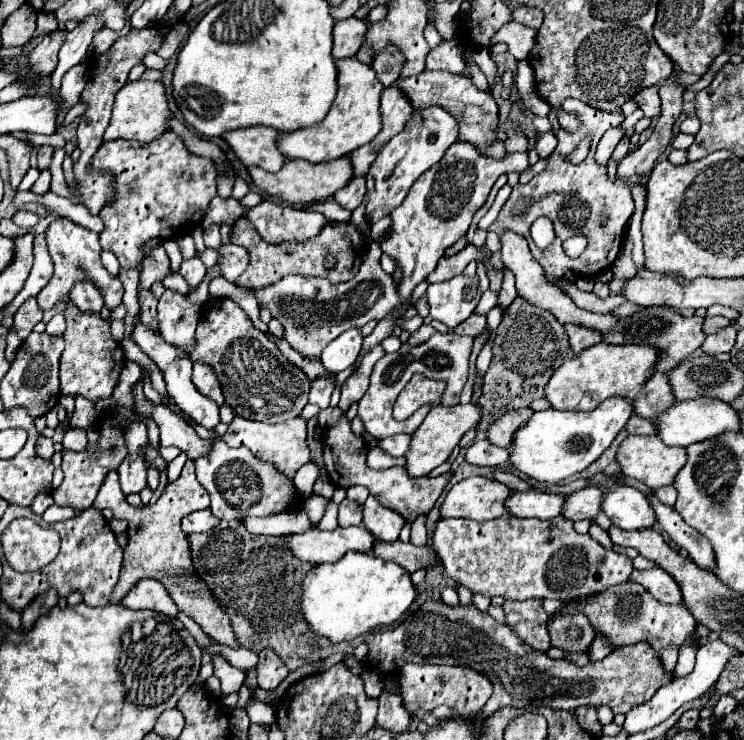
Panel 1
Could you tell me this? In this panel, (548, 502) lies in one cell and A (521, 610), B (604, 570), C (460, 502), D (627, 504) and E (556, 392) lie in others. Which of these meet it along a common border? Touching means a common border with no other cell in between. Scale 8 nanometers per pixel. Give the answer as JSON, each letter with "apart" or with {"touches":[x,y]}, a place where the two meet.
{"A":"apart","B":{"touches":[534,517]},"C":{"touches":[505,503]},"D":"apart","E":"apart"}

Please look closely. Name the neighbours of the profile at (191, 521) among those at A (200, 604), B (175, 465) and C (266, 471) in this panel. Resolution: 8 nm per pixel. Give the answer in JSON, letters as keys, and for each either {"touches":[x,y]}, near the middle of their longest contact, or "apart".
{"A":{"touches":[187,515]},"B":"apart","C":{"touches":[214,514]}}

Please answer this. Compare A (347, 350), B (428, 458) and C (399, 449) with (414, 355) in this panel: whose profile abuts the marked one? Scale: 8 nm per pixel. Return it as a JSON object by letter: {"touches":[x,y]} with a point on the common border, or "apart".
{"A":"apart","B":{"touches":[422,421]},"C":{"touches":[396,433]}}

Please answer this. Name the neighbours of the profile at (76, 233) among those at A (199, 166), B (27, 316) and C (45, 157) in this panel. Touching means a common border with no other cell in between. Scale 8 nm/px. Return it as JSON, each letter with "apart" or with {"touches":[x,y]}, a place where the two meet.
{"A":{"touches":[99,242]},"B":{"touches":[38,304]},"C":"apart"}

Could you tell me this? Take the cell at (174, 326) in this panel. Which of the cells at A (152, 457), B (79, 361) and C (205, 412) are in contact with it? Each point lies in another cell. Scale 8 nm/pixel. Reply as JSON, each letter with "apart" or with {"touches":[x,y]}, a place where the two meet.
{"A":"apart","B":"apart","C":{"touches":[174,345]}}

